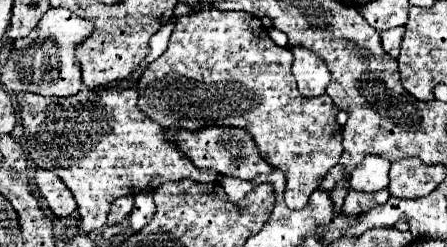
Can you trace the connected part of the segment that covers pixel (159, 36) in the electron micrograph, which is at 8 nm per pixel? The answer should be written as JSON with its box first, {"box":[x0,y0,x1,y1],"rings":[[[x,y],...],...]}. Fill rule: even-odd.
{"box":[136,18,176,74],"rings":[[[172,18],[168,24],[164,24],[164,26],[162,26],[162,28],[160,28],[152,38],[150,38],[150,54],[148,54],[148,56],[144,58],[144,62],[136,68],[136,72],[138,72],[138,74],[142,74],[142,72],[144,72],[144,68],[146,68],[150,62],[154,62],[154,60],[156,60],[156,58],[166,50],[174,24],[176,24],[176,18]]]}

